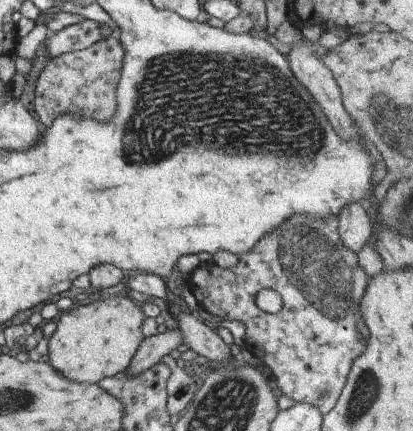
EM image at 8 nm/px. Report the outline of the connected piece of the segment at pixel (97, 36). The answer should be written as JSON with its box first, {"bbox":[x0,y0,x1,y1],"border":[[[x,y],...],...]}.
{"bbox":[45,20,103,57],"border":[[[81,20],[78,24],[48,33],[45,45],[49,57],[55,57],[65,52],[82,50],[103,38],[100,25],[93,20]]]}

